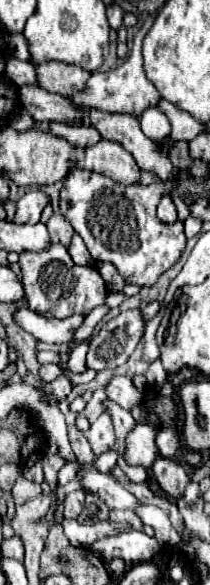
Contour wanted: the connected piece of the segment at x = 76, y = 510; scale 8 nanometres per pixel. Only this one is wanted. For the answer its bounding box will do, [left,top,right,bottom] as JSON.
[64,490,85,519]

